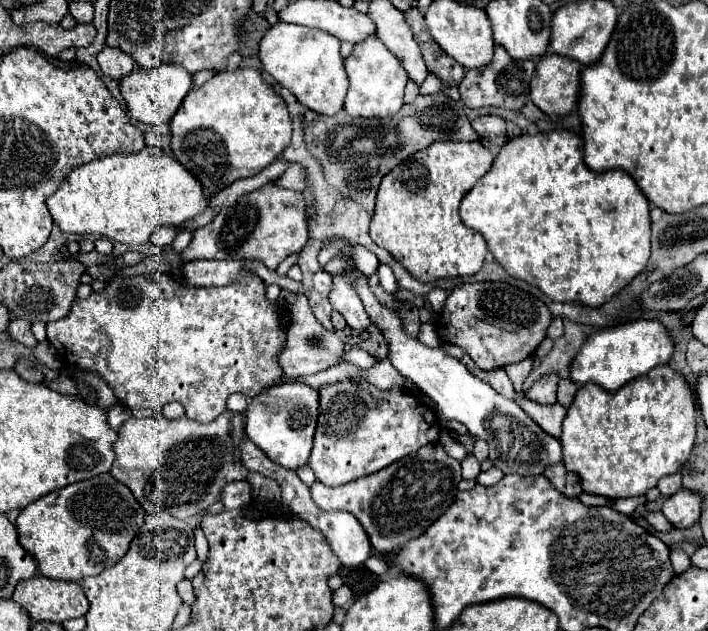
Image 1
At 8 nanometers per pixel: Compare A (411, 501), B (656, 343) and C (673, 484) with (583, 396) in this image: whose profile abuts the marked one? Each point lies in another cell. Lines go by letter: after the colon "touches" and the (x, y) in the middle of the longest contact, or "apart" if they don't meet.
A: apart
B: touches (622, 384)
C: touches (664, 476)

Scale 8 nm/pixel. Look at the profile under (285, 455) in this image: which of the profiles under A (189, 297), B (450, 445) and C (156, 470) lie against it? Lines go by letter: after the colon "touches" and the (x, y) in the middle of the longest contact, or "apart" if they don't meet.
A: touches (266, 388)
B: apart
C: touches (244, 425)

